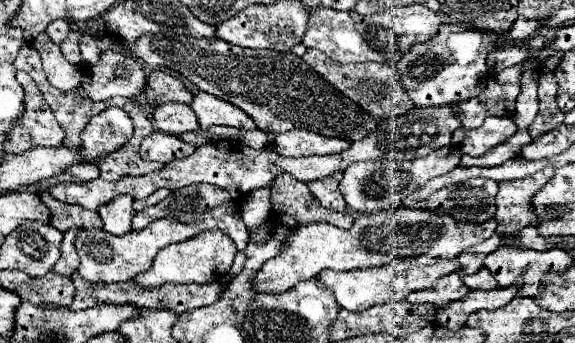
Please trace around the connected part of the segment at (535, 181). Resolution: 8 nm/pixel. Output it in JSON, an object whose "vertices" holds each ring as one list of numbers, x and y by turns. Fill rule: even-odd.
{"vertices":[[546,169,518,181,502,181,496,195,496,233,504,239,516,237,522,227,538,225,538,215,532,209,532,197,544,187,550,173]]}

